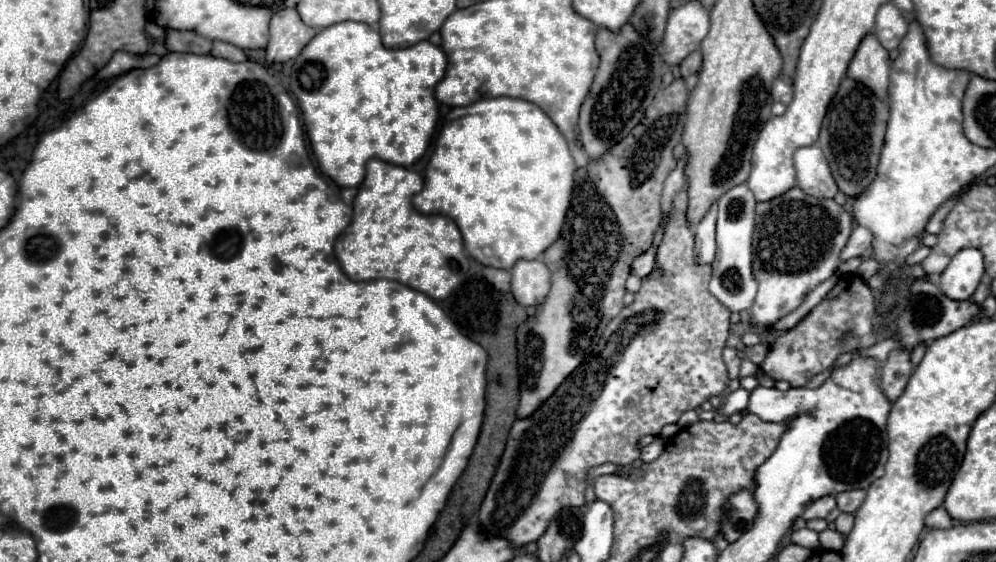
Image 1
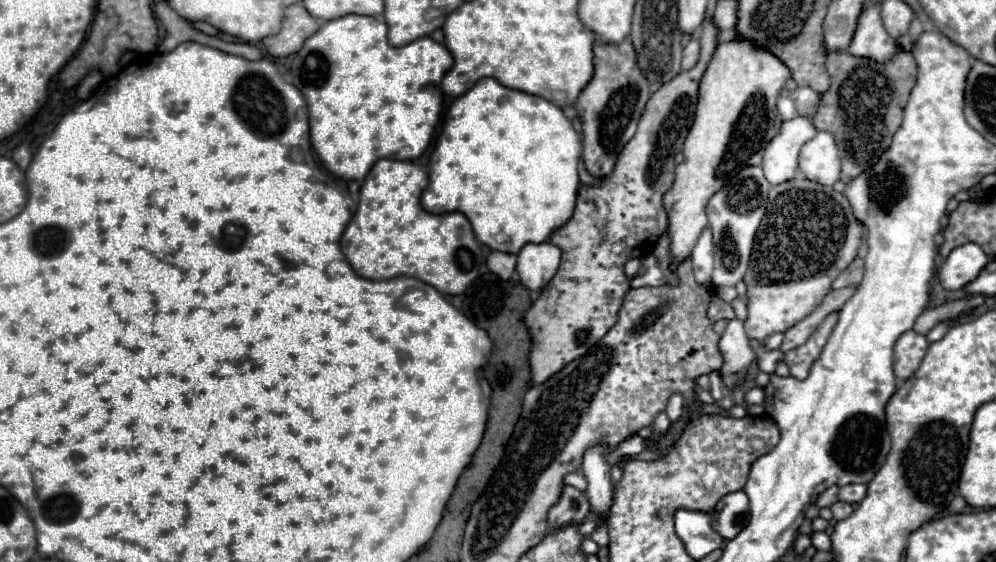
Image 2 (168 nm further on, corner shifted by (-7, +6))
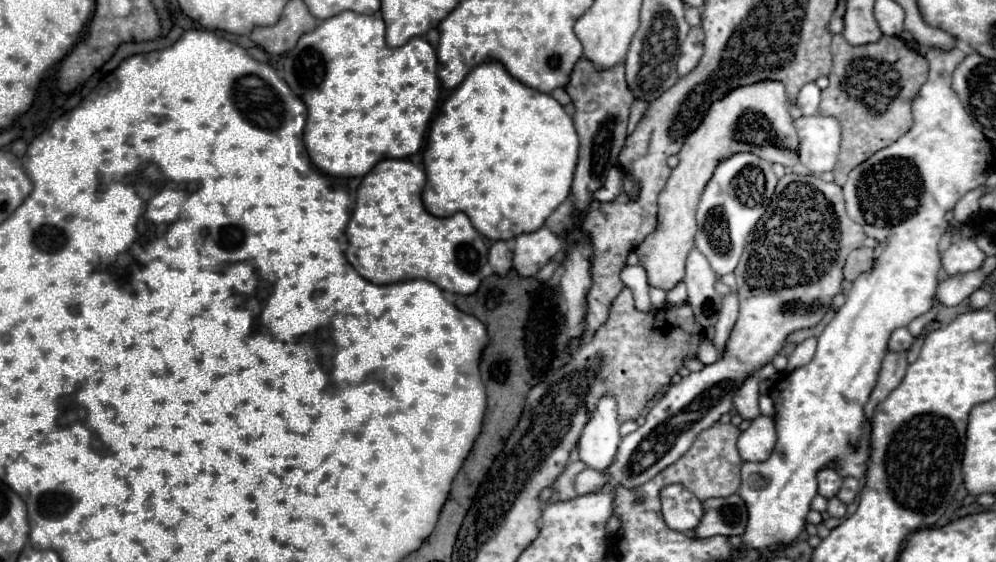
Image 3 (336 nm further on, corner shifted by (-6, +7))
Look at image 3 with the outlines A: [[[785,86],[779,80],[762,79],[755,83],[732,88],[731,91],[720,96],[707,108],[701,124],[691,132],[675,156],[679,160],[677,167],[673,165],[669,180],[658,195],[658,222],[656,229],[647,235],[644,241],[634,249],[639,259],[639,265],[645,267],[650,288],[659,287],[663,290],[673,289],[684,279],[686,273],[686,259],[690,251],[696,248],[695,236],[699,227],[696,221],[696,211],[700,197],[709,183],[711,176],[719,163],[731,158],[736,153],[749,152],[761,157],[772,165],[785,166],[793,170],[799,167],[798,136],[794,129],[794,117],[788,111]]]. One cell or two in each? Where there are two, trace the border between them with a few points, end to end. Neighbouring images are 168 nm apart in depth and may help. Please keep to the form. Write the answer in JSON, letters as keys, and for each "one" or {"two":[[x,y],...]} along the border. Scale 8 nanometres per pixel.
{"A":"one"}

